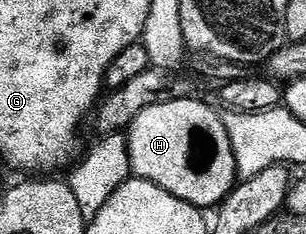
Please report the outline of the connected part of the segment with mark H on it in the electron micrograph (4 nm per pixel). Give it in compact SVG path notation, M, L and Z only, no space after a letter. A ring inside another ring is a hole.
M199 97L149 105L131 122L127 153L134 178L153 181L165 193L173 193L173 197L200 209L218 208L237 182L229 133L217 111L215 115Z

